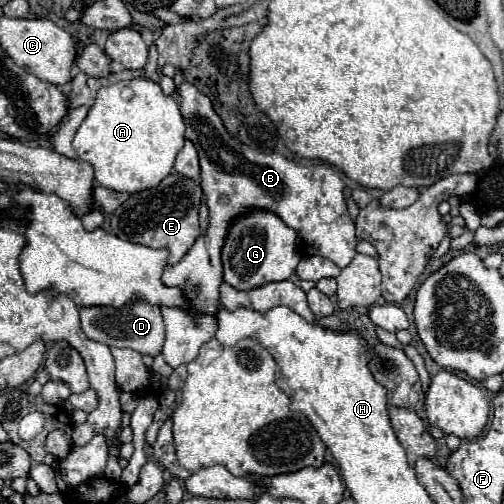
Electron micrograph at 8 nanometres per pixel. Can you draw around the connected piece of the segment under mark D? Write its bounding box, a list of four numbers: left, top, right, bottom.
[78,300,164,356]

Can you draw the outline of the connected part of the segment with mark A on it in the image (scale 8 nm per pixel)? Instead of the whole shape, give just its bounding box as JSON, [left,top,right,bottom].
[72,78,184,194]

